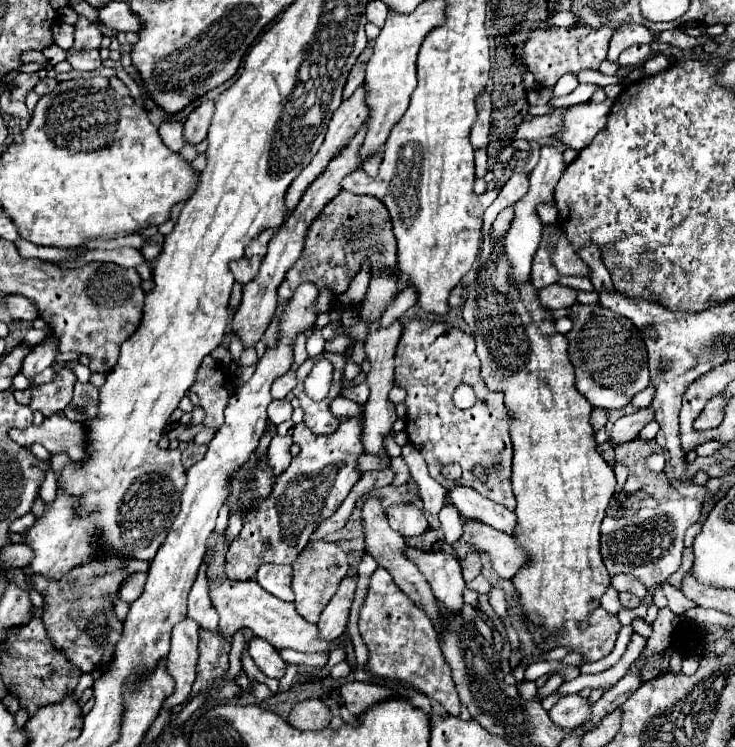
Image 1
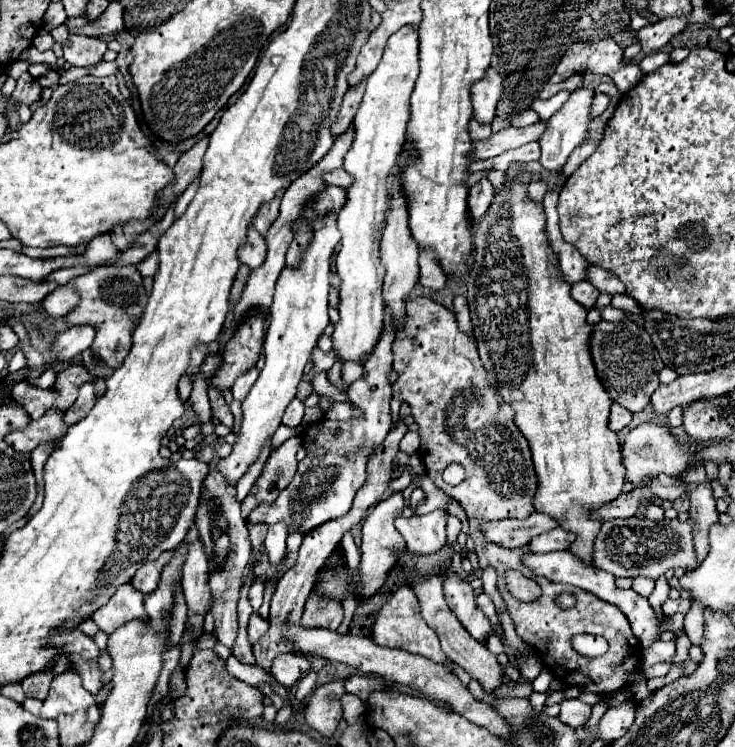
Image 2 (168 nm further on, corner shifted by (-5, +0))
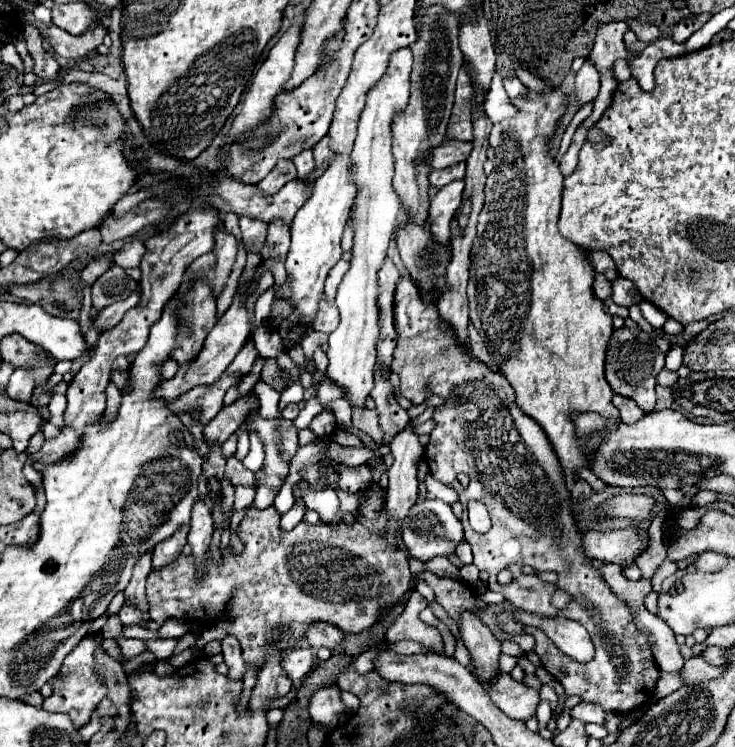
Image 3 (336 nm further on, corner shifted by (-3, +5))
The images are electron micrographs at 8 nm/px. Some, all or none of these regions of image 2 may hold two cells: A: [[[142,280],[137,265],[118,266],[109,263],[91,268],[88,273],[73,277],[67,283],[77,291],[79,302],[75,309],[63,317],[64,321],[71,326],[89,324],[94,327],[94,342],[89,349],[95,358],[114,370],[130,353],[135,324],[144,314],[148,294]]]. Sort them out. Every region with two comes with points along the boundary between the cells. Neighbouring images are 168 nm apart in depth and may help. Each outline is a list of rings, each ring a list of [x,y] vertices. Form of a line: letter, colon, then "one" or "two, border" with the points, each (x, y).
A: one

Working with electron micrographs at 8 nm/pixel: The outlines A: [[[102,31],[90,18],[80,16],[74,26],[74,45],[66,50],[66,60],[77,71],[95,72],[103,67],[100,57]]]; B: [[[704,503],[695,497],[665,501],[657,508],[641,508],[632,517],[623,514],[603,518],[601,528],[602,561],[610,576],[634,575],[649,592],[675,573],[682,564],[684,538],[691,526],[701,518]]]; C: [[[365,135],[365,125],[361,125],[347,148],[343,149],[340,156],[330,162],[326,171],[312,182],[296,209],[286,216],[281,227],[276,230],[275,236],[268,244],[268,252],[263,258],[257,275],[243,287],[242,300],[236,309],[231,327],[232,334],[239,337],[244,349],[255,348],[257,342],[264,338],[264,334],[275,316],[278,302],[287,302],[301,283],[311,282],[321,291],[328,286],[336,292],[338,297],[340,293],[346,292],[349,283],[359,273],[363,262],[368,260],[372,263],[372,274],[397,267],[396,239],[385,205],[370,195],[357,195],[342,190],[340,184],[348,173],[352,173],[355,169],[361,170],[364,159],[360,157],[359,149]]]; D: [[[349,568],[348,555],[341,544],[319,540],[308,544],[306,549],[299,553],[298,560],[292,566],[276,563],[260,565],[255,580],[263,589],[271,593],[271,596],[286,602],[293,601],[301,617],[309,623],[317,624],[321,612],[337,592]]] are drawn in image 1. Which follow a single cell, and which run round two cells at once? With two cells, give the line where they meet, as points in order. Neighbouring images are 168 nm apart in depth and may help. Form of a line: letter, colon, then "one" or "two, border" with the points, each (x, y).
A: two, border (72, 45), (74, 48), (80, 49), (99, 49)
B: one
C: two, border (341, 189), (308, 226), (300, 255), (277, 287), (279, 300)
D: two, border (292, 566), (291, 590), (293, 600)

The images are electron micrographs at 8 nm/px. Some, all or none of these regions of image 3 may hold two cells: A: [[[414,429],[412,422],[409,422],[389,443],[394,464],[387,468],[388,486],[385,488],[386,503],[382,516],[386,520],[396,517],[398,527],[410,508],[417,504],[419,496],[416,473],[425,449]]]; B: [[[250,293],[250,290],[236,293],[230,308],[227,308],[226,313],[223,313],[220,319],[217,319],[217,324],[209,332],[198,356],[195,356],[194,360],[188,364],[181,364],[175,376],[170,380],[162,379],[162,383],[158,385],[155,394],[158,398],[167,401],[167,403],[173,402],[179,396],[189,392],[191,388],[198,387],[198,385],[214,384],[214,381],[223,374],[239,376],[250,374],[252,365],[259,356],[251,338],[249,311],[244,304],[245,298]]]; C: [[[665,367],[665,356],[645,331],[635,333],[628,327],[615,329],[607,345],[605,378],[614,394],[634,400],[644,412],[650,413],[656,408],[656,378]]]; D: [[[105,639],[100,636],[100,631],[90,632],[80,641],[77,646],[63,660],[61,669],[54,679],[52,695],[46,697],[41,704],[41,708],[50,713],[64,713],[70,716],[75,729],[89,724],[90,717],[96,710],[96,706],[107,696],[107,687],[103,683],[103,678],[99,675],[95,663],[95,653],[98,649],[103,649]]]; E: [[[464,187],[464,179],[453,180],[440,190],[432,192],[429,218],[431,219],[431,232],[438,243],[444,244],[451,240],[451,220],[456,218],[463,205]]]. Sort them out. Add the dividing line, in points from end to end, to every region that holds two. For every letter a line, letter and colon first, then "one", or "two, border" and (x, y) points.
A: one
B: two, border (250, 337), (225, 368), (225, 373)
C: one
D: one
E: one

